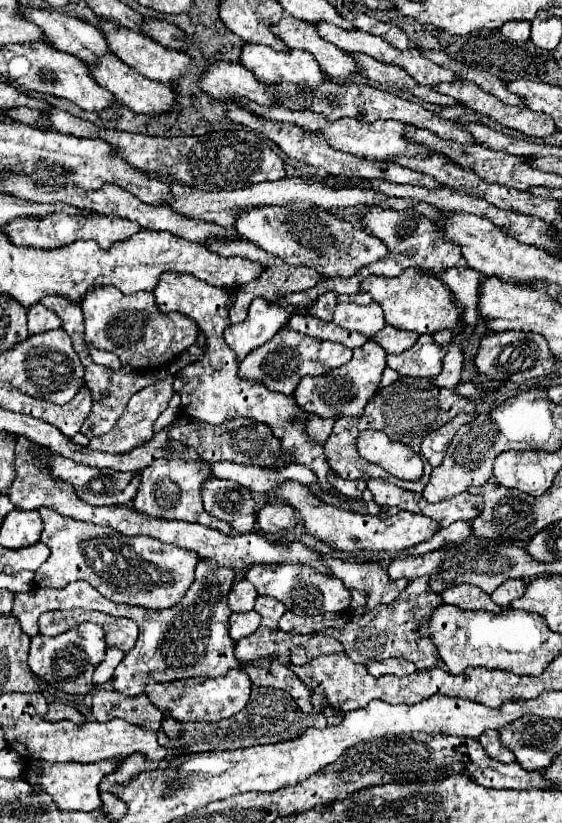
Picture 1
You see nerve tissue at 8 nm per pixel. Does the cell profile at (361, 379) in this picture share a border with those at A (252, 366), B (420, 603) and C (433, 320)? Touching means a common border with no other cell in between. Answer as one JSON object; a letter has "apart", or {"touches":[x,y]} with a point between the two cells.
{"A":{"touches":[324,373]},"B":"apart","C":"apart"}

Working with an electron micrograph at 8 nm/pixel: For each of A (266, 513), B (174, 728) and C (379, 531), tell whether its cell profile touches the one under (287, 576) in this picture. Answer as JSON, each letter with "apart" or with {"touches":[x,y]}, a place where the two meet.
{"A":"apart","B":"apart","C":"apart"}

